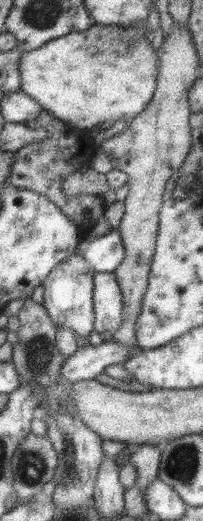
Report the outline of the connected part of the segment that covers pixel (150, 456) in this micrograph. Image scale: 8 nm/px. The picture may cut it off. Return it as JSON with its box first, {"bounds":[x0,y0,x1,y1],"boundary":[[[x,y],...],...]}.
{"bounds":[127,443,160,499],"boundary":[[[152,443],[139,444],[133,453],[129,454],[127,463],[136,469],[136,486],[145,499],[146,485],[158,477],[160,451]]]}

